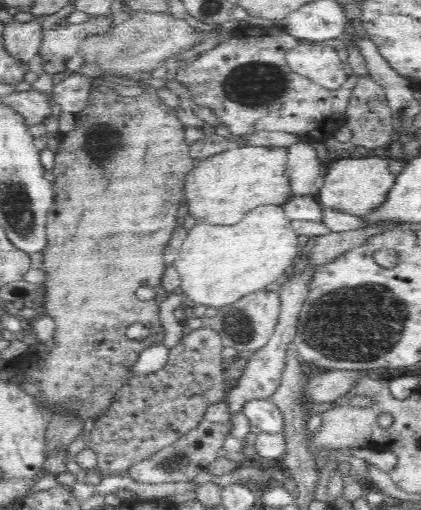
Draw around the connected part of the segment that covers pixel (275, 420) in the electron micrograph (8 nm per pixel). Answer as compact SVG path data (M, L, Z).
M268 398L250 401L243 410L254 432L284 434L284 419L278 407Z

